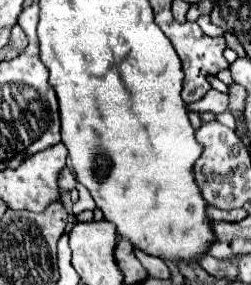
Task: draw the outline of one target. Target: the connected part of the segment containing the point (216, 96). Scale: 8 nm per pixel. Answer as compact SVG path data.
M209 90L201 100L189 104L187 108L201 114L201 112L213 112L213 114L221 114L227 110L227 104L229 104L229 98L227 94L221 94L217 90Z

